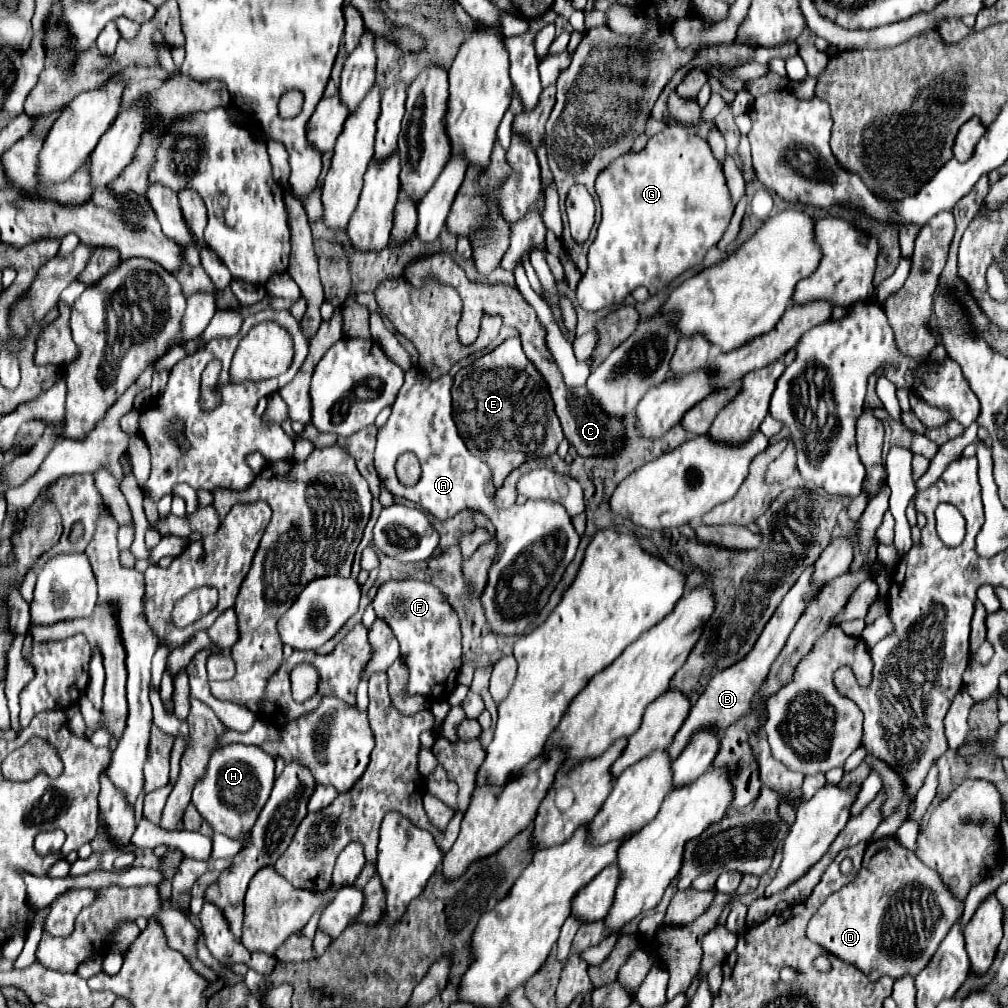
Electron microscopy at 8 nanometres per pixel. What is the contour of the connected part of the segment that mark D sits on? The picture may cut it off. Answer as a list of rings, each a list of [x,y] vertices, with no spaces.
[[[895,836],[875,840],[867,846],[863,868],[853,882],[843,886],[841,890],[833,892],[821,908],[815,912],[807,926],[807,938],[815,944],[821,944],[831,954],[839,956],[861,968],[871,980],[887,974],[893,980],[905,974],[917,974],[937,952],[941,940],[949,934],[949,928],[961,918],[963,904],[953,898],[949,888],[941,882],[933,868],[921,864],[913,850],[905,848]]]

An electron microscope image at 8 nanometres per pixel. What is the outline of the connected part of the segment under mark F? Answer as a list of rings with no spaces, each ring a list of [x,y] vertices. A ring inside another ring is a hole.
[[[391,580],[379,586],[373,598],[377,620],[385,620],[401,644],[401,658],[409,668],[405,692],[427,698],[443,698],[457,686],[461,668],[461,630],[457,612],[443,592],[425,580]]]

